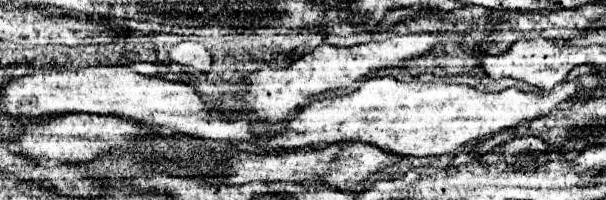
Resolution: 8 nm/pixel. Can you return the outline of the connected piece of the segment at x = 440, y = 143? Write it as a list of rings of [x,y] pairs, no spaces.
[[[372,78],[364,82],[364,88],[354,90],[348,96],[332,98],[332,100],[316,100],[304,106],[296,116],[296,132],[292,132],[292,144],[280,144],[282,150],[292,150],[300,146],[316,146],[316,144],[336,144],[344,140],[356,140],[374,144],[382,150],[402,154],[402,156],[440,156],[452,154],[454,150],[482,140],[484,136],[496,134],[500,130],[518,126],[526,120],[536,120],[540,116],[550,114],[562,103],[574,98],[573,84],[558,84],[548,94],[524,92],[518,88],[506,88],[502,92],[484,92],[466,84],[406,84],[396,78]]]

